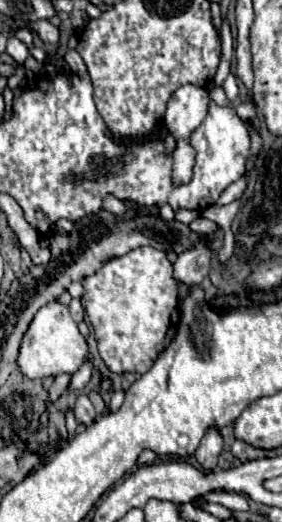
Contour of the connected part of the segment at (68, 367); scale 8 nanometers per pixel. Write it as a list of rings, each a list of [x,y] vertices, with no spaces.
[[[57,299],[43,305],[33,321],[29,323],[29,329],[23,335],[19,355],[17,355],[17,365],[23,377],[27,379],[43,379],[49,375],[59,375],[59,373],[75,373],[79,365],[83,363],[87,355],[87,341],[79,333],[77,323],[71,319],[69,307],[59,303]]]

